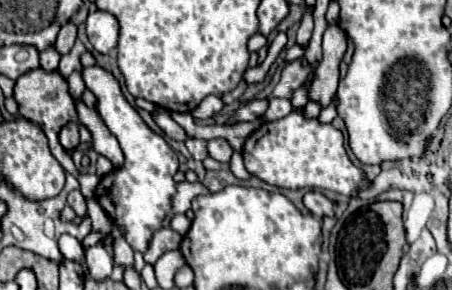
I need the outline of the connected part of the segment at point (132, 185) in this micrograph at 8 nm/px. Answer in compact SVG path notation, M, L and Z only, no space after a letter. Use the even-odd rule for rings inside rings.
M92 66L82 70L82 78L86 82L86 88L94 92L98 100L96 108L110 132L118 138L124 152L124 164L100 178L96 186L96 200L110 216L110 220L122 228L126 242L134 250L144 254L154 232L162 226L166 214L172 208L172 196L176 194L176 182L172 176L178 172L178 156L160 134L154 134L142 122L138 112L122 96L120 86L110 72Z

